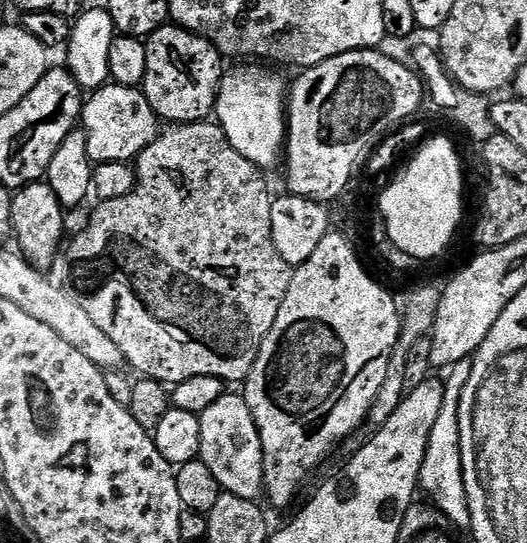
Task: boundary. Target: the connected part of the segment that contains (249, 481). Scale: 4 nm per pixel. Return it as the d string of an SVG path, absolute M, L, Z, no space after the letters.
M227 393L211 405L201 416L199 425L200 460L211 469L215 481L219 481L226 495L254 501L263 495L263 445L259 441L259 429L251 417L244 394Z

